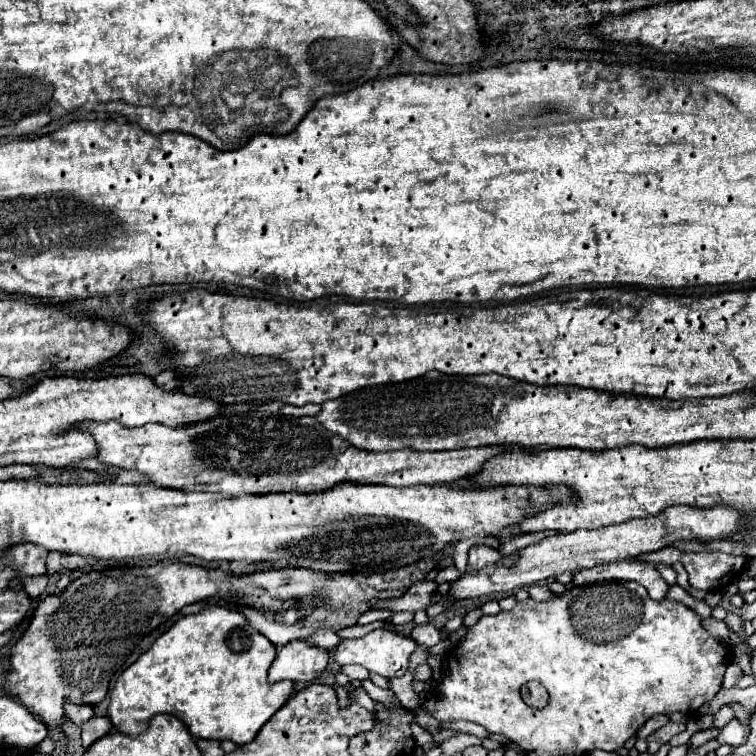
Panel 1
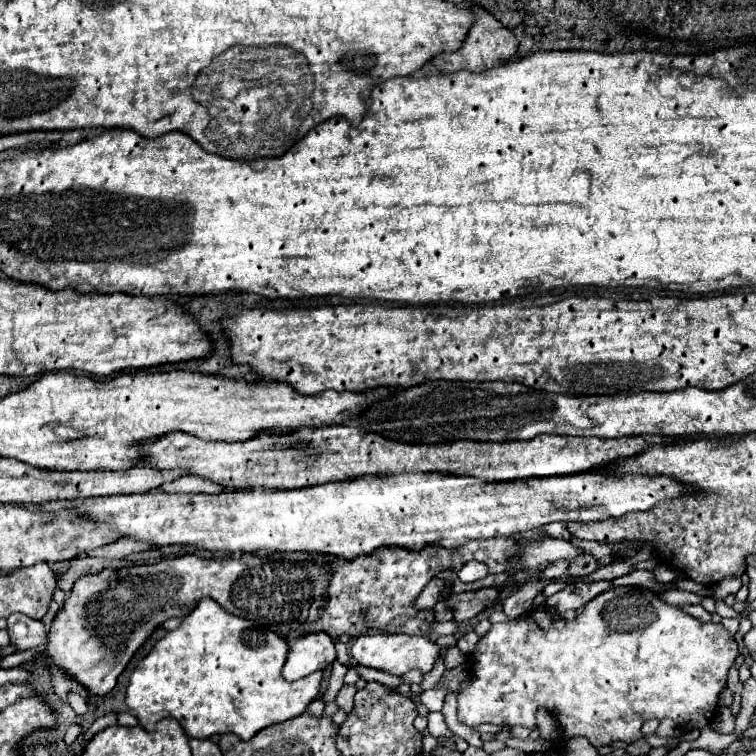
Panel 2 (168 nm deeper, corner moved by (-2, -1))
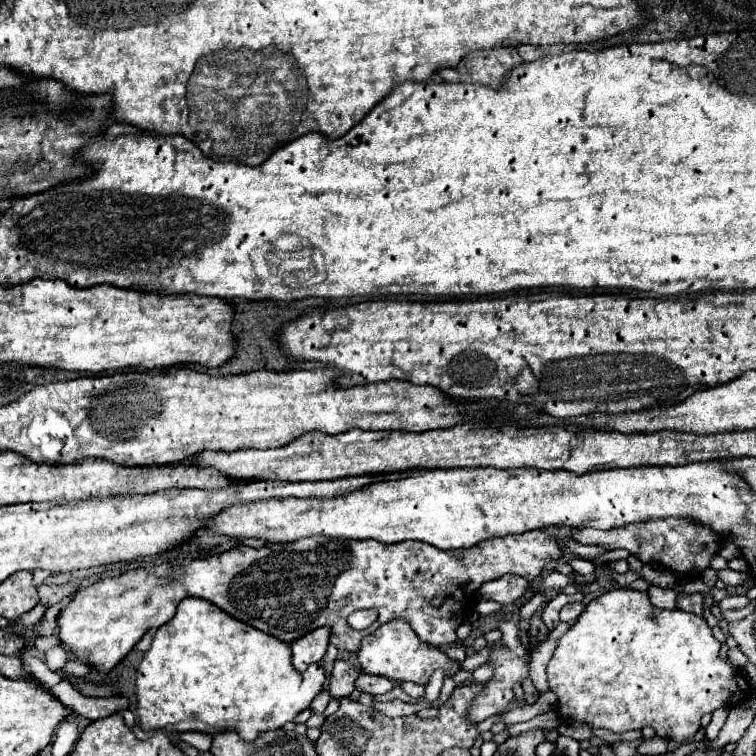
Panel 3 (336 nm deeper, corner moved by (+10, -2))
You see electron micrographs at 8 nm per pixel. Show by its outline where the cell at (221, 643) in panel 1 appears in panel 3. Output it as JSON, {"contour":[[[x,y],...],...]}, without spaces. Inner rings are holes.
{"contour":[[[184,598],[176,616],[160,626],[154,634],[150,650],[136,668],[136,716],[144,732],[206,732],[216,734],[234,730],[244,740],[254,740],[258,732],[282,728],[310,706],[320,694],[326,680],[320,664],[308,666],[306,672],[292,670],[290,646],[224,614],[202,598]]]}

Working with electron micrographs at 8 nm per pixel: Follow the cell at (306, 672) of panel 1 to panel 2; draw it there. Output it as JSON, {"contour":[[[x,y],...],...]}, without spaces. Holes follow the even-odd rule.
{"contour":[[[328,633],[306,635],[290,643],[288,661],[282,673],[284,679],[296,681],[318,669],[326,669],[330,663],[334,663],[334,659],[336,659],[334,641]]]}

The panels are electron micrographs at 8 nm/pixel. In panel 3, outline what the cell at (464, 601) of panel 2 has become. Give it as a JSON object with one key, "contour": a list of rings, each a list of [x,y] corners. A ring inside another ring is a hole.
{"contour":[[[502,576],[498,580],[492,580],[480,586],[478,596],[500,602],[500,604],[510,604],[518,600],[520,596],[524,596],[526,588],[528,588],[528,582],[522,576]]]}

